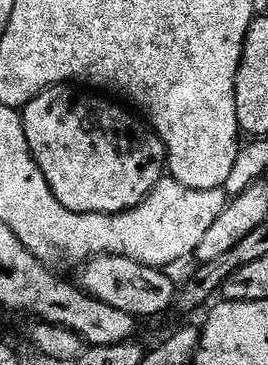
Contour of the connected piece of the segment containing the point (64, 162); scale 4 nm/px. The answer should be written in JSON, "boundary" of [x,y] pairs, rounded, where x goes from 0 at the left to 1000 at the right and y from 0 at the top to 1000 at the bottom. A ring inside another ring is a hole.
{"boundary":[[[246,230],[183,236],[78,304],[90,373],[104,384],[104,405],[134,449],[164,471],[209,548],[224,548],[224,559],[239,559],[239,570],[269,581],[444,586],[507,570],[575,523],[623,474],[619,405],[597,373],[575,364],[496,299],[474,296],[451,277],[414,274],[351,252],[287,258],[261,244],[276,241]]]}

